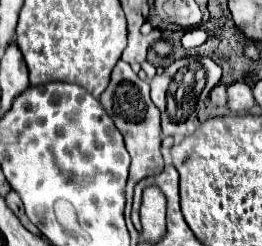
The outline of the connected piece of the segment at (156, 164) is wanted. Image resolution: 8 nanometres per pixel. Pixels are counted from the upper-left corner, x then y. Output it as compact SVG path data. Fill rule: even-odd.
M123 60L117 62L111 74L111 82L101 94L101 104L105 112L113 118L115 126L125 138L125 146L131 154L131 170L129 170L129 182L127 190L131 192L129 196L129 206L133 202L133 188L139 180L147 176L155 176L163 172L163 156L161 156L161 124L159 124L159 110L149 98L149 86L131 70L131 66Z

